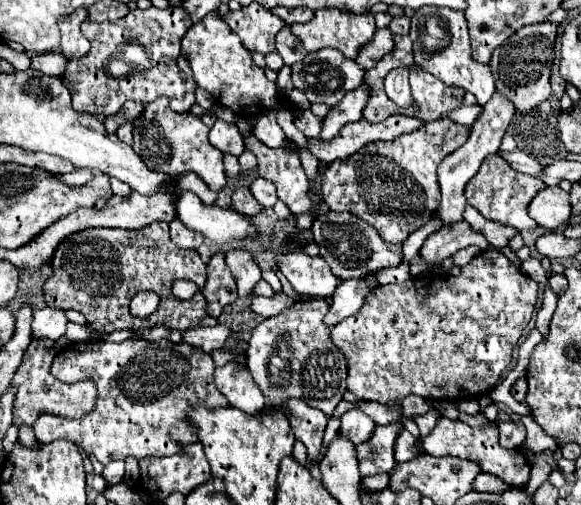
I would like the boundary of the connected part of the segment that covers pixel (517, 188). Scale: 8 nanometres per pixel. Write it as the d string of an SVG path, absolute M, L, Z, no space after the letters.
M492 154L492 156L488 156L484 160L484 164L478 170L478 174L468 182L468 186L466 186L466 200L484 218L490 218L494 222L512 226L518 232L526 232L526 230L534 230L536 228L536 222L528 216L526 210L528 210L528 204L534 198L534 194L538 190L542 190L542 188L544 188L542 180L512 170L508 166L508 162L502 160L500 154Z

